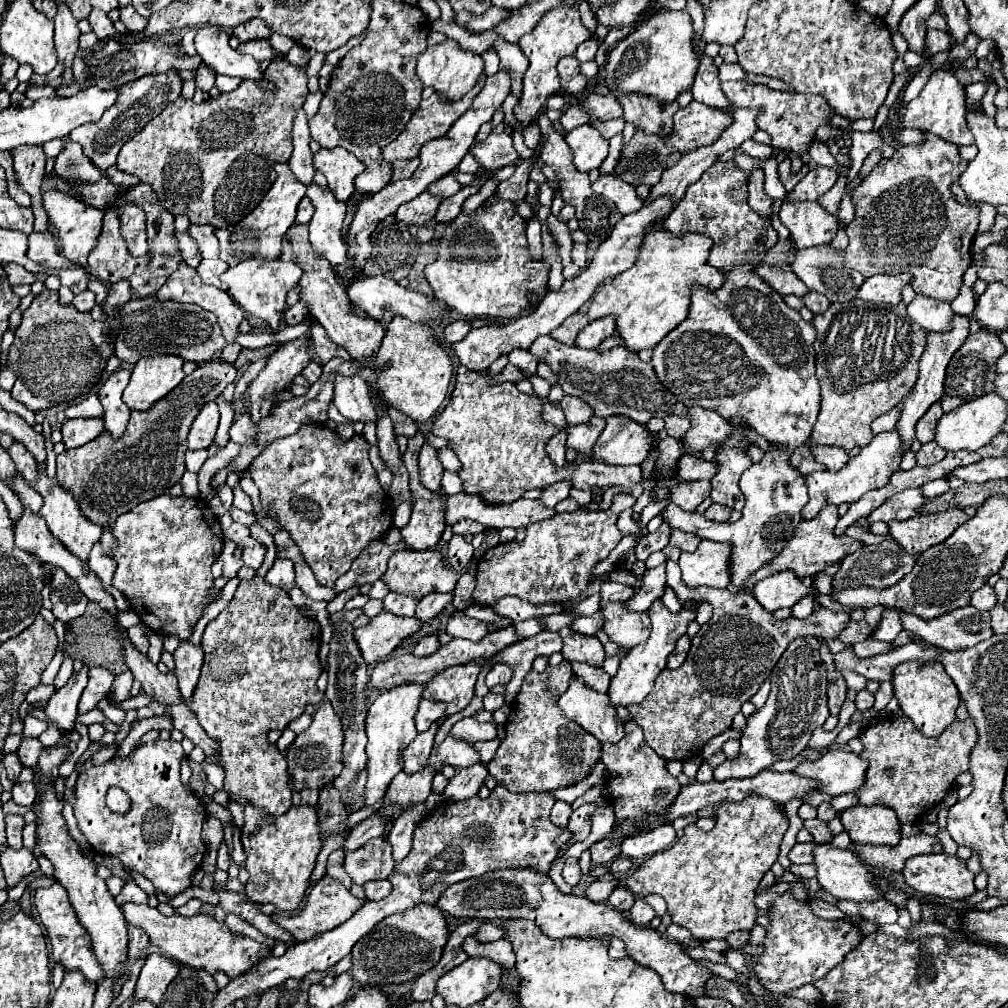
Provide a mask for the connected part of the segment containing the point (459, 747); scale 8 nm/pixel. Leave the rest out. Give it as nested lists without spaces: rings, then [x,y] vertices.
[[[447,736],[439,746],[433,748],[425,766],[433,768],[435,772],[441,772],[445,766],[467,768],[475,762],[479,762],[479,754],[473,750],[469,742],[461,742],[457,738]]]

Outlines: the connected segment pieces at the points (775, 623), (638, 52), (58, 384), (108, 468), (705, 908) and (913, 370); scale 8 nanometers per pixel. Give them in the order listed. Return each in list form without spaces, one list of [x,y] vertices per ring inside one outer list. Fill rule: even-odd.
[[[667,562],[667,584],[675,591],[681,604],[690,600],[709,600],[713,606],[713,616],[707,624],[701,626],[701,630],[691,640],[691,650],[687,654],[687,660],[677,670],[663,670],[647,698],[639,706],[627,706],[629,716],[643,728],[647,744],[665,760],[679,760],[685,762],[687,758],[695,758],[701,754],[703,746],[717,734],[725,732],[731,726],[733,716],[741,710],[741,704],[747,702],[759,686],[769,678],[771,670],[779,662],[781,654],[787,650],[789,642],[797,636],[815,636],[823,640],[838,639],[839,632],[847,626],[851,620],[851,610],[829,610],[821,608],[817,614],[811,614],[805,620],[799,618],[787,618],[777,620],[773,614],[763,610],[759,602],[751,594],[739,592],[739,590],[727,590],[727,588],[687,588],[683,586],[681,574],[677,572],[675,562]]]
[[[663,10],[647,20],[639,22],[635,32],[631,32],[627,38],[623,38],[607,58],[607,88],[617,90],[621,88],[623,92],[643,92],[647,96],[655,96],[659,102],[673,102],[681,92],[691,88],[691,82],[695,78],[695,70],[699,68],[699,54],[691,46],[691,36],[693,36],[693,26],[691,26],[691,16],[681,10]]]
[[[45,288],[23,312],[23,320],[15,330],[15,340],[9,348],[7,366],[17,376],[11,394],[33,412],[67,406],[93,390],[101,380],[111,354],[111,330],[93,320],[89,312],[79,312],[73,304],[61,306],[57,302],[57,292]]]
[[[211,360],[207,364],[201,364],[185,376],[185,380],[163,400],[159,400],[151,410],[147,412],[131,412],[131,420],[127,424],[127,432],[123,438],[111,438],[109,432],[101,434],[93,442],[87,442],[81,448],[65,450],[57,456],[57,480],[63,484],[63,488],[71,490],[75,498],[79,500],[83,514],[87,520],[103,526],[105,522],[113,524],[119,514],[125,514],[127,510],[135,508],[139,502],[151,500],[163,492],[167,492],[173,484],[177,484],[185,472],[185,450],[187,450],[187,432],[195,416],[199,414],[199,406],[205,406],[207,402],[215,400],[231,382],[237,378],[237,368],[233,364],[227,364],[223,360]]]
[[[751,794],[743,802],[721,802],[715,808],[715,816],[717,824],[713,830],[703,832],[695,824],[689,824],[685,828],[685,836],[675,840],[669,850],[651,856],[623,880],[625,888],[629,888],[635,896],[659,894],[667,902],[667,910],[673,922],[685,926],[697,940],[725,938],[733,930],[751,930],[755,926],[755,890],[765,872],[769,872],[777,862],[783,834],[789,828],[785,804],[771,802],[769,798],[763,798],[759,794]]]
[[[855,298],[851,302],[833,302],[823,314],[815,314],[813,326],[817,330],[815,340],[815,366],[821,386],[821,412],[811,434],[813,446],[839,446],[851,450],[853,446],[867,446],[871,442],[871,422],[881,414],[893,410],[905,394],[917,382],[917,364],[927,344],[927,330],[915,326],[907,318],[907,308],[903,302],[895,306],[875,306],[873,302],[863,302]]]

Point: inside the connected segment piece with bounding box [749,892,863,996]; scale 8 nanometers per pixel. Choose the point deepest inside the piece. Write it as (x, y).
(799, 947)

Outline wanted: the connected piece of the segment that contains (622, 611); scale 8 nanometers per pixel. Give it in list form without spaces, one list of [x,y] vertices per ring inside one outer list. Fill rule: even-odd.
[[[609,602],[607,606],[601,606],[601,614],[605,634],[619,648],[633,648],[649,638],[651,620],[647,614],[627,610],[621,602]]]

